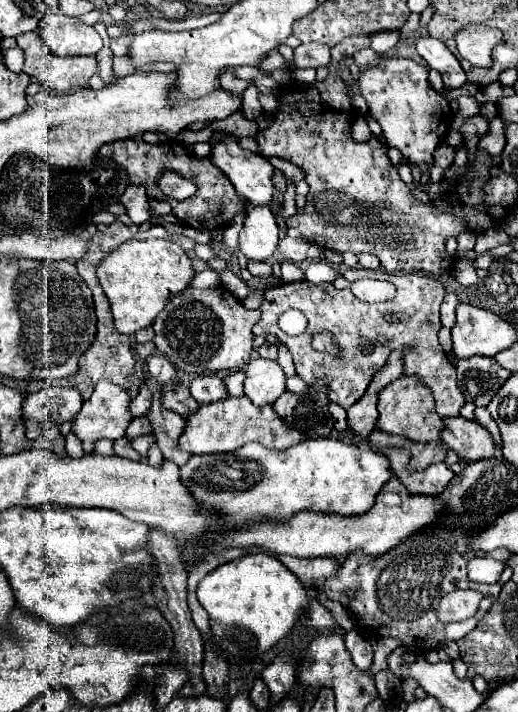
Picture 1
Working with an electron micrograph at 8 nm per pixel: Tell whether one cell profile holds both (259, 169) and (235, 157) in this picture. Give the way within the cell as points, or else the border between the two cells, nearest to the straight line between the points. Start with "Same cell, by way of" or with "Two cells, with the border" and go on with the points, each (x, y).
Same cell, by way of (244, 167)

